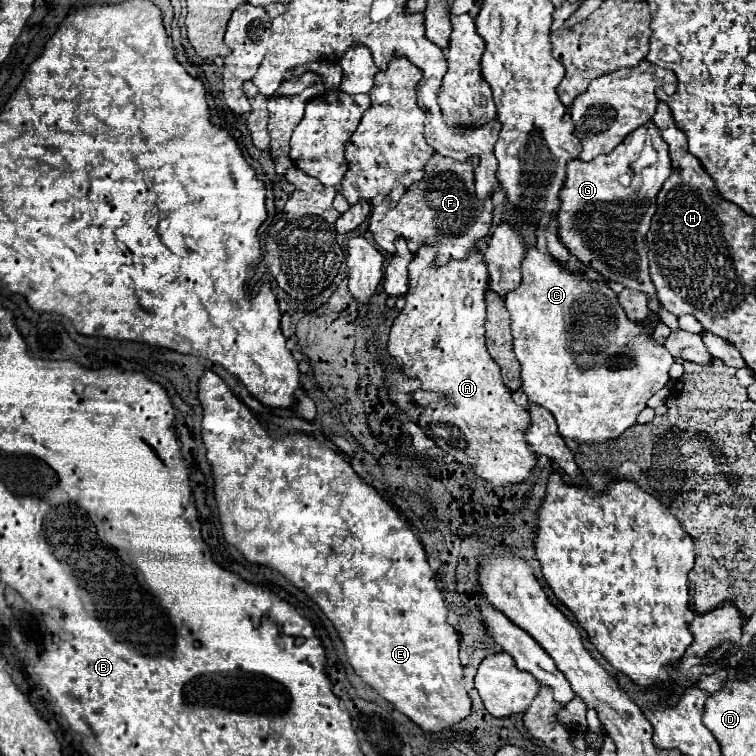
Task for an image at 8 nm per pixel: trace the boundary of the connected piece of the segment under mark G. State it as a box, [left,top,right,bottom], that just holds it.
[556,122,670,314]

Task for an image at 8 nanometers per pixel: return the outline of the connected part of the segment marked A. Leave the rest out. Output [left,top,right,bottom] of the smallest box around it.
[386,244,536,486]

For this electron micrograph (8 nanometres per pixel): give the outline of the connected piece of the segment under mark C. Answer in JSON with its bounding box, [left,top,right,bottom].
[506,248,674,444]

